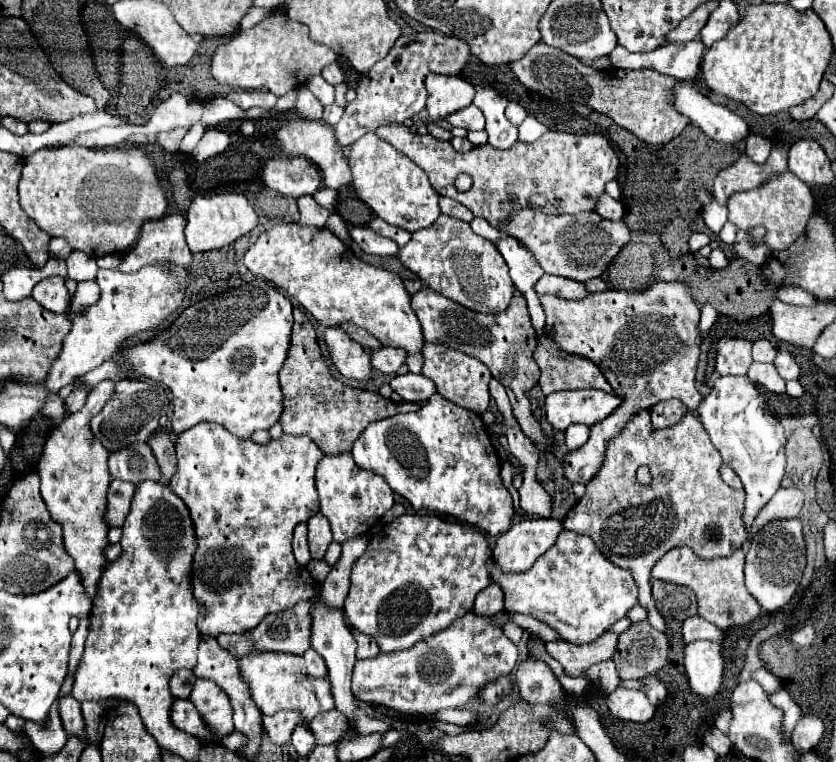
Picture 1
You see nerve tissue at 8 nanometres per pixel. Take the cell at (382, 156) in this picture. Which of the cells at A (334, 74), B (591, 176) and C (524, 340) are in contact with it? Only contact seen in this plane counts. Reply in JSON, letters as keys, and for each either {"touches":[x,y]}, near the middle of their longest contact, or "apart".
{"A":"apart","B":{"touches":[410,160]},"C":"apart"}

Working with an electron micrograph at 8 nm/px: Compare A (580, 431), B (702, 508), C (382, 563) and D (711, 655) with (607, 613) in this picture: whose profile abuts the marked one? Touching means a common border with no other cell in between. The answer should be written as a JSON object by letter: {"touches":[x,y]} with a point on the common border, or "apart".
{"A":"apart","B":{"touches":[608,558]},"C":{"touches":[488,569]},"D":"apart"}

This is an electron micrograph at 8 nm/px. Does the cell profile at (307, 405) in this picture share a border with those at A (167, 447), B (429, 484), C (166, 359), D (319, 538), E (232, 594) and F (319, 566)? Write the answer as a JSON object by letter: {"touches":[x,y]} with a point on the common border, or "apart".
{"A":"apart","B":{"touches":[380,420]},"C":{"touches":[284,363]},"D":"apart","E":{"touches":[309,437]},"F":"apart"}

